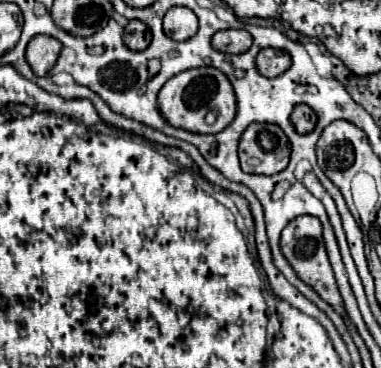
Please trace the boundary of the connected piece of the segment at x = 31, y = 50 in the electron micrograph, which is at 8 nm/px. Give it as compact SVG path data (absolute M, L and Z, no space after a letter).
M36 35L26 47L26 61L38 77L44 77L54 67L62 45L48 35Z

